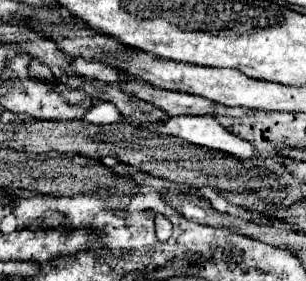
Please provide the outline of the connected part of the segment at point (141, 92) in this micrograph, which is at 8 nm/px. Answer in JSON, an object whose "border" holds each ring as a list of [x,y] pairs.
{"border":[[[121,83],[121,87],[127,93],[163,109],[167,115],[211,115],[217,111],[215,103],[197,95],[175,93],[175,91],[165,91],[151,85],[135,85],[135,83]]]}

